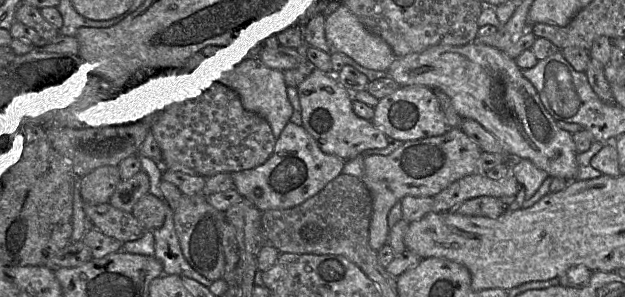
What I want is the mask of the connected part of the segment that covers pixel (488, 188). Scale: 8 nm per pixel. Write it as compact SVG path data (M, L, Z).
M475 172L453 182L433 196L430 213L454 211L461 203L481 196L500 198L515 195L519 188L517 179L511 174L508 177L494 180Z

